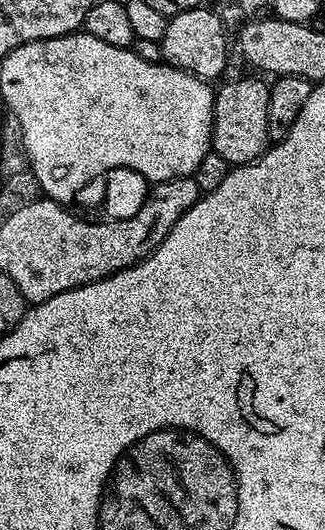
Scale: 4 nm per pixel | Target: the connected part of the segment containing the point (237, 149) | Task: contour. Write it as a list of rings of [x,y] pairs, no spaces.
[[[238,78],[235,82],[223,81],[214,95],[214,119],[212,120],[213,153],[224,156],[231,167],[246,166],[261,158],[271,145],[268,128],[268,96],[270,86],[258,78]]]

